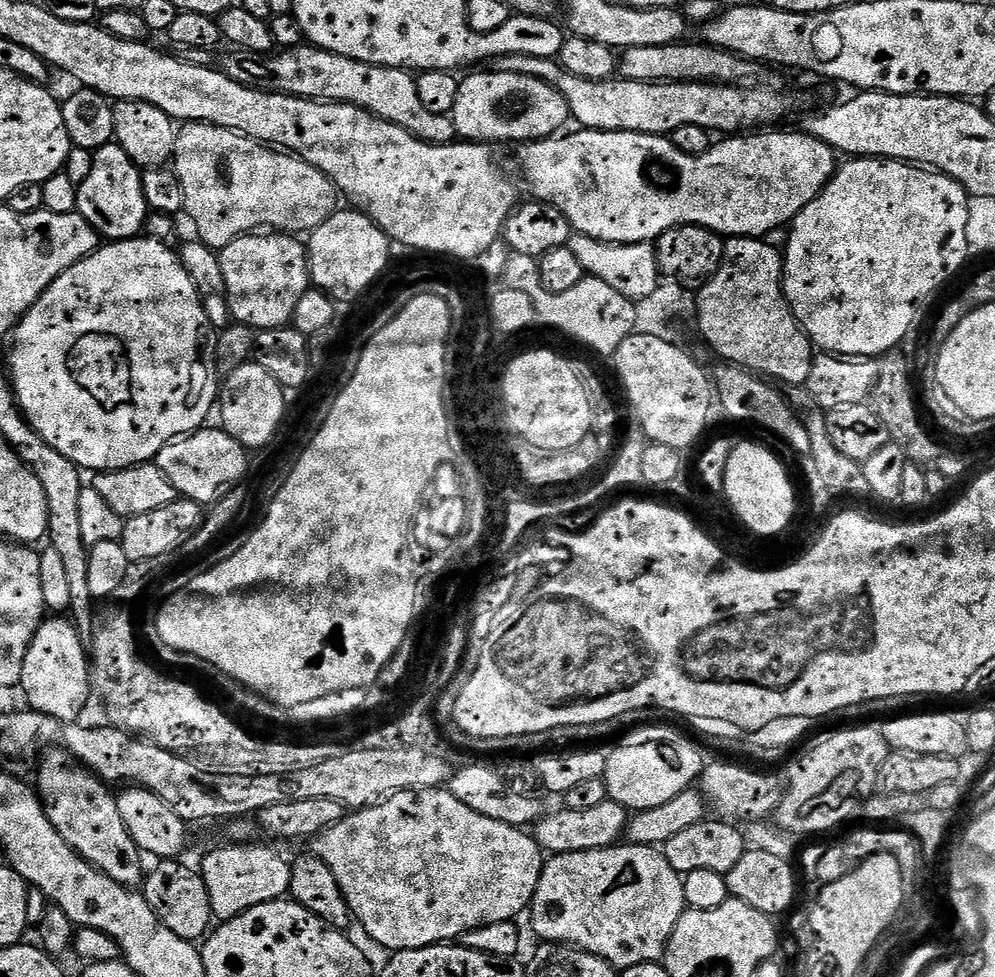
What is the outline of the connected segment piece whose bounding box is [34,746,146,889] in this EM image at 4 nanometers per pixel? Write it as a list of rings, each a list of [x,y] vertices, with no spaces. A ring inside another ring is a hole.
[[[62,746],[51,750],[53,752],[39,757],[40,769],[35,769],[34,787],[54,830],[58,830],[64,841],[102,874],[114,878],[114,882],[122,886],[139,889],[146,879],[145,857],[134,838],[130,838],[122,814],[118,814],[113,789]]]

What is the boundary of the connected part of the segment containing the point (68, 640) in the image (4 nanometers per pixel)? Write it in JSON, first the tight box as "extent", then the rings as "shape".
{"extent":[18,618,90,722],"shape":[[[48,618],[41,624],[28,647],[26,662],[22,662],[22,678],[18,688],[19,691],[24,691],[24,696],[28,699],[27,707],[31,711],[41,712],[61,722],[76,722],[81,719],[80,715],[88,704],[88,692],[90,696],[90,656],[80,631],[71,619]]]}

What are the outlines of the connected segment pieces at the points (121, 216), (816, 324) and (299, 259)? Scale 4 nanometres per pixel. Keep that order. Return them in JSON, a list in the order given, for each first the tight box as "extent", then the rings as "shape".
[{"extent":[76,142,149,241],"shape":[[[115,142],[102,146],[92,153],[92,165],[86,182],[76,189],[78,202],[76,211],[105,241],[134,240],[144,232],[144,220],[148,217],[149,206],[142,194],[141,169]]]},{"extent":[783,158,970,358],"shape":[[[852,158],[841,163],[836,175],[829,180],[827,186],[807,206],[794,217],[788,232],[788,245],[783,245],[784,261],[784,297],[792,307],[804,333],[817,349],[828,354],[855,358],[870,356],[879,358],[885,352],[893,351],[908,336],[912,323],[916,320],[916,304],[920,304],[931,292],[936,292],[960,267],[964,259],[970,256],[966,242],[966,218],[968,217],[968,191],[954,178],[945,176],[943,172],[929,170],[924,166],[907,163],[903,160],[886,160],[883,158]]]},{"extent":[219,234,310,330],"shape":[[[249,234],[239,236],[225,248],[219,249],[222,278],[226,278],[228,309],[235,323],[246,324],[253,330],[286,328],[292,324],[292,315],[302,298],[310,290],[308,250],[303,239],[292,234]]]}]

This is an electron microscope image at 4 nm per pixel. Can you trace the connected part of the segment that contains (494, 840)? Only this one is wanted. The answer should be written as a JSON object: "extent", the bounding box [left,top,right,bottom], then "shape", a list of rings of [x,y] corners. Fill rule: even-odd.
{"extent":[311,787,546,953],"shape":[[[447,787],[431,788],[430,790],[410,790],[409,792],[395,792],[393,796],[372,805],[371,808],[361,808],[345,815],[342,822],[322,830],[311,841],[311,851],[320,857],[326,866],[330,866],[330,874],[338,882],[342,894],[348,903],[348,909],[352,911],[355,923],[364,927],[364,932],[376,944],[388,948],[389,953],[402,950],[414,950],[415,948],[428,948],[431,944],[456,942],[463,937],[465,932],[490,926],[494,922],[506,922],[516,920],[519,912],[531,905],[534,894],[538,890],[538,878],[542,874],[546,863],[546,853],[536,841],[535,835],[529,834],[524,828],[515,828],[506,822],[498,822],[494,818],[486,818],[486,814],[478,814],[478,810],[470,810],[466,802],[458,802],[454,794]]]}

